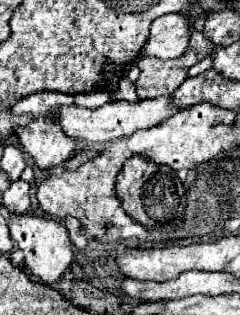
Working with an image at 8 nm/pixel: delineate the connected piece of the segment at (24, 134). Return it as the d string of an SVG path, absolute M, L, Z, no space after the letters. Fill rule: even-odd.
M43 118L33 120L33 124L21 126L21 130L17 130L23 152L29 154L41 170L63 166L63 162L77 154L77 144L71 144L73 140L65 138L59 128L61 126L57 126L57 122L45 122Z

